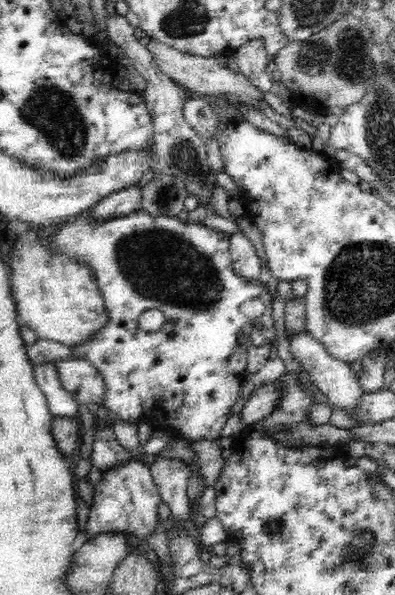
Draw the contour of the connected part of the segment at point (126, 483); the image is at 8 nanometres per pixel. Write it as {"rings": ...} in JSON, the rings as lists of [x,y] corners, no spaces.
{"rings":[[[140,425],[139,446],[119,464],[106,469],[98,485],[94,486],[94,501],[90,505],[90,514],[85,531],[88,537],[104,533],[104,531],[131,532],[137,538],[145,539],[150,536],[159,523],[158,508],[161,504],[161,495],[154,484],[151,475],[151,466],[138,458],[144,453],[142,445],[148,441],[155,429],[150,425]]]}

